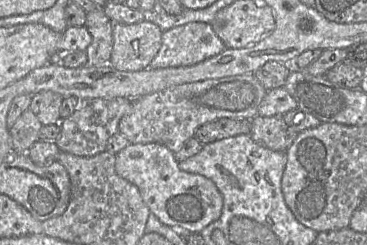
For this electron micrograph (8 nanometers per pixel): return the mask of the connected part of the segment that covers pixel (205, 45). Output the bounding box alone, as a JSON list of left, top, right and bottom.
[149,22,226,68]

